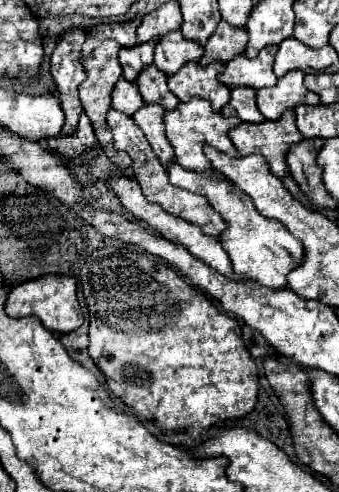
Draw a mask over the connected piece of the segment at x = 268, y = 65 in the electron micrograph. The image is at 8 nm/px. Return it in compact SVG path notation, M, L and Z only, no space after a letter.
M266 46L260 50L256 58L246 58L244 54L236 54L230 58L224 66L224 72L218 76L222 84L234 88L234 86L250 86L254 90L264 86L274 86L276 76L272 72L276 46Z

